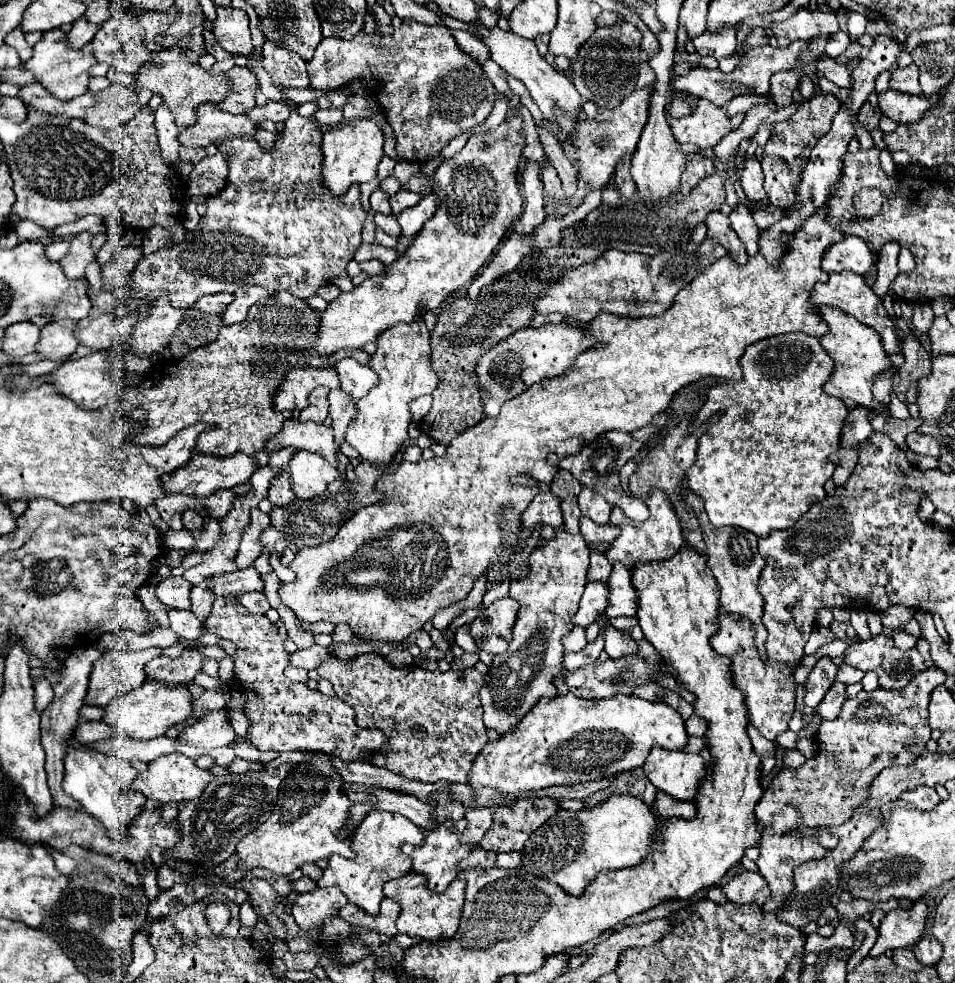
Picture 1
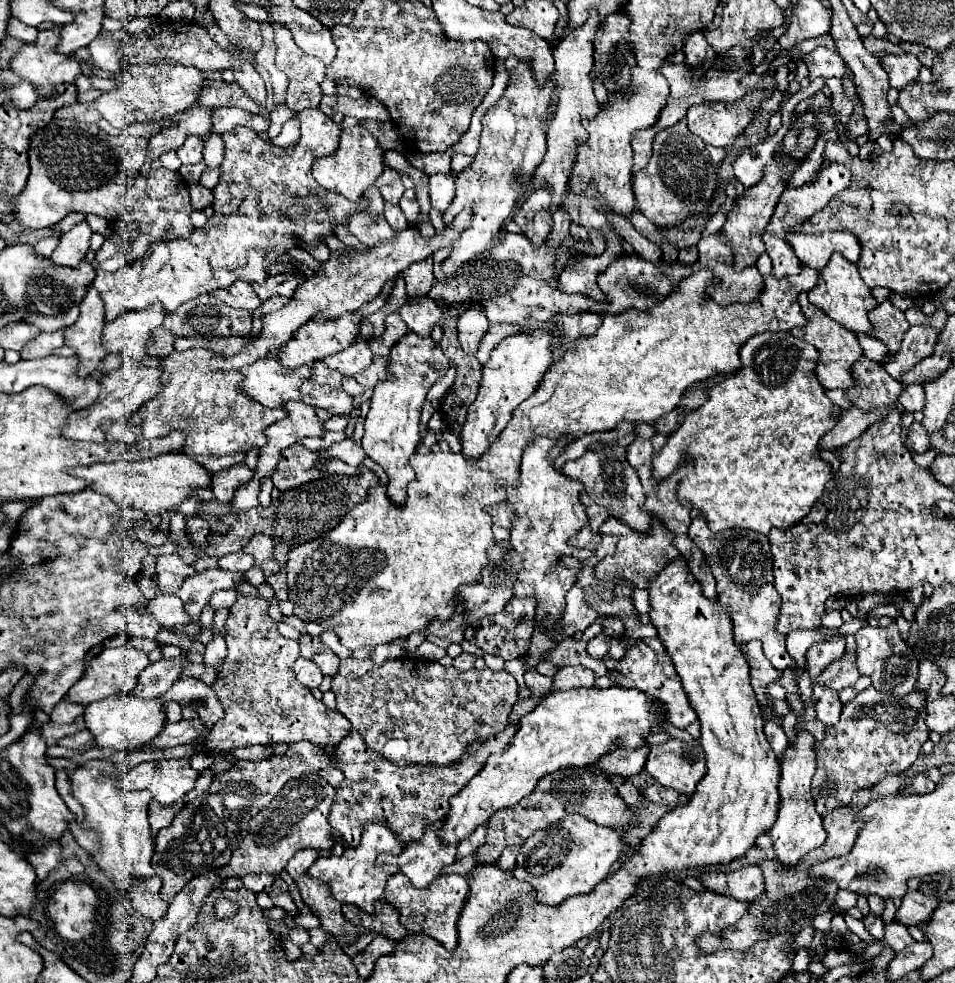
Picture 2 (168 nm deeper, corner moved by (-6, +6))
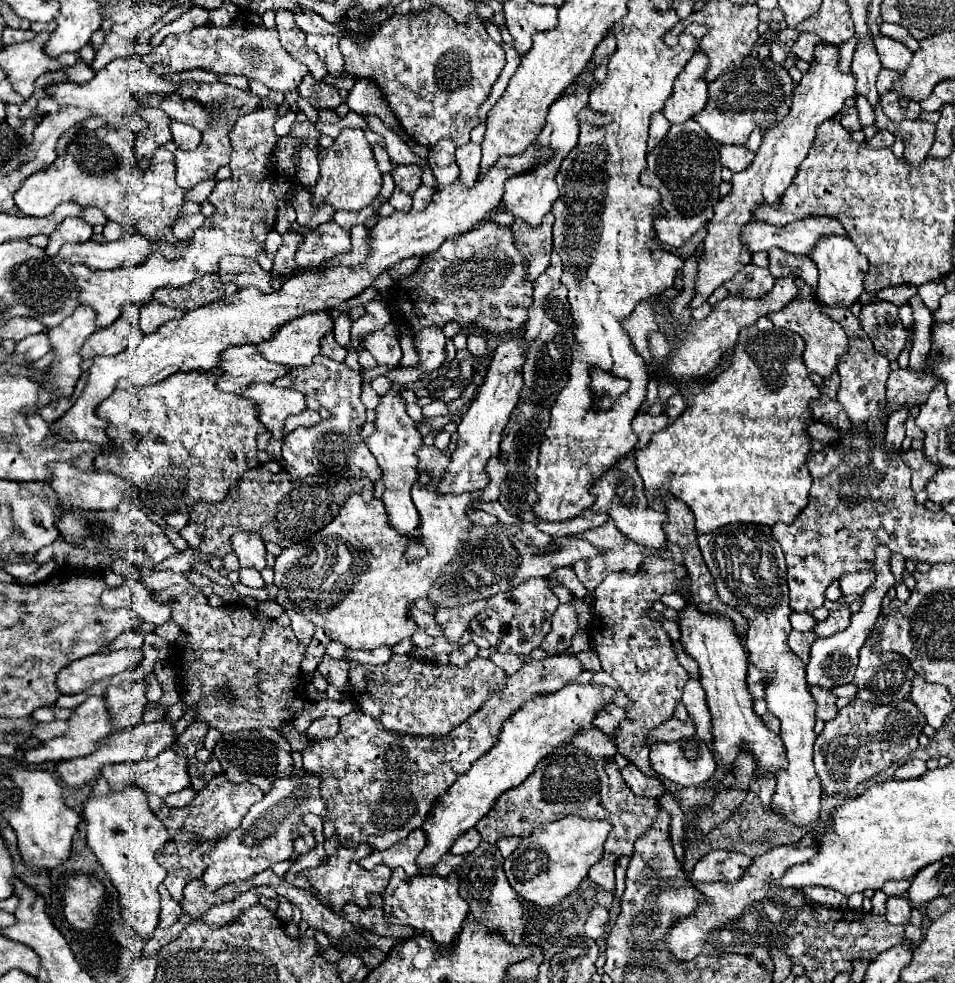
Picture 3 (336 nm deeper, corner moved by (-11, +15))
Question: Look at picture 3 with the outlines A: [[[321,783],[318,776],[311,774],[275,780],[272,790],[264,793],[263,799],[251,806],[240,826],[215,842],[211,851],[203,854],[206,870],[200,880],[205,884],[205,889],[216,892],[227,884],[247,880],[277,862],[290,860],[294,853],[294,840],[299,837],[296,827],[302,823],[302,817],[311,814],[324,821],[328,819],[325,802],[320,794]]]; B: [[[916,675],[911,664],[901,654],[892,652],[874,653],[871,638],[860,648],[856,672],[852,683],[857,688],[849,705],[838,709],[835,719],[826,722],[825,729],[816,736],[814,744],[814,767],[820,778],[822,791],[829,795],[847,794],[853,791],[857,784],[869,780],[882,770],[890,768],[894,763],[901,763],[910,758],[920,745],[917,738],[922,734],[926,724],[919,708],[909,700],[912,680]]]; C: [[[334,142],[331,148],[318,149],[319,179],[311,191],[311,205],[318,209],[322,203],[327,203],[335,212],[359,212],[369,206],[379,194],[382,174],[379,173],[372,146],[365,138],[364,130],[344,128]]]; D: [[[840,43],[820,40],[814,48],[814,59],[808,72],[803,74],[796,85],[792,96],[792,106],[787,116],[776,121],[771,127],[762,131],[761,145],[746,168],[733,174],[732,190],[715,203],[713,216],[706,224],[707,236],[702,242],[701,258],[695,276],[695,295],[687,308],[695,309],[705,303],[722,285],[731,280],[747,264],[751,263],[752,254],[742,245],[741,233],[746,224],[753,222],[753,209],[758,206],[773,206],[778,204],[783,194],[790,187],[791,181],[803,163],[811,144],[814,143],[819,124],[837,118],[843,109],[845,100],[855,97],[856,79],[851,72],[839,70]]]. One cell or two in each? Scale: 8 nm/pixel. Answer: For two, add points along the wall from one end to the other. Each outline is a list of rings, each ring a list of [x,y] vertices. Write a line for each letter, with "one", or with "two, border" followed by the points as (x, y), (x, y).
A: one
B: two, border (854, 699), (862, 699), (871, 703), (890, 703), (892, 701), (908, 699)
C: one
D: one

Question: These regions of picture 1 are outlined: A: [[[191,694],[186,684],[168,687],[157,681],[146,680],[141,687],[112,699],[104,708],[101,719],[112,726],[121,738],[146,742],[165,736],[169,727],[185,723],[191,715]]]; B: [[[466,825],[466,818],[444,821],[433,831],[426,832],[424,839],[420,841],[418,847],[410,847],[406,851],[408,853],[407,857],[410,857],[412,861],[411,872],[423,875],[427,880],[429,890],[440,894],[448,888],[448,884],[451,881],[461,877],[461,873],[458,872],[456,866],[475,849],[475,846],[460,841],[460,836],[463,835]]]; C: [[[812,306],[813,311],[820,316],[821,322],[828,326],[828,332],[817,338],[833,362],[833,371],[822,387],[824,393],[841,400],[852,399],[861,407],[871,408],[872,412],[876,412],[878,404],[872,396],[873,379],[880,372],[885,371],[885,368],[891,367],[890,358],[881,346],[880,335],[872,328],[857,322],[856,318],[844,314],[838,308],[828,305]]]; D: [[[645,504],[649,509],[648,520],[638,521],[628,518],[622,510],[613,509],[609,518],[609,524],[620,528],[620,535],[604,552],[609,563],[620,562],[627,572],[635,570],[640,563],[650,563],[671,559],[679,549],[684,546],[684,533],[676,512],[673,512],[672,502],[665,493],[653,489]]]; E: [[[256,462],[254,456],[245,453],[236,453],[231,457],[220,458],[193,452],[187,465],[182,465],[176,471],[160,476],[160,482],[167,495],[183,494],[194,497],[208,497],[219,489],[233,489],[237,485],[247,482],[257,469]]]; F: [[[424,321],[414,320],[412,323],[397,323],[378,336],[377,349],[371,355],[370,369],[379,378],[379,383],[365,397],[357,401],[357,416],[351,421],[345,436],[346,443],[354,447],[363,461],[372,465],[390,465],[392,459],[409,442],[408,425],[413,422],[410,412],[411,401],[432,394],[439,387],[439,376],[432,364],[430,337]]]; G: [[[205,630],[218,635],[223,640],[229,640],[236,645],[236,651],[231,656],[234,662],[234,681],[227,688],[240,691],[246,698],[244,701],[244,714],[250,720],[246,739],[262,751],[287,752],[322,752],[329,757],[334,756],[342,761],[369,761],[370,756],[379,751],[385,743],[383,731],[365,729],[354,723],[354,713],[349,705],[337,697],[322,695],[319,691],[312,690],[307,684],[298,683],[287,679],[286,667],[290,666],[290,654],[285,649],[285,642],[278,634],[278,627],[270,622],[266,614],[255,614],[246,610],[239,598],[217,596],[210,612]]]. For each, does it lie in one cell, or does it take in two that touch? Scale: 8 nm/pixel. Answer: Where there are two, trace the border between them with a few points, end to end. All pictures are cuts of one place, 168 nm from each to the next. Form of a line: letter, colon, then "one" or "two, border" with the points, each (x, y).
A: one
B: one
C: one
D: one
E: one
F: one
G: one

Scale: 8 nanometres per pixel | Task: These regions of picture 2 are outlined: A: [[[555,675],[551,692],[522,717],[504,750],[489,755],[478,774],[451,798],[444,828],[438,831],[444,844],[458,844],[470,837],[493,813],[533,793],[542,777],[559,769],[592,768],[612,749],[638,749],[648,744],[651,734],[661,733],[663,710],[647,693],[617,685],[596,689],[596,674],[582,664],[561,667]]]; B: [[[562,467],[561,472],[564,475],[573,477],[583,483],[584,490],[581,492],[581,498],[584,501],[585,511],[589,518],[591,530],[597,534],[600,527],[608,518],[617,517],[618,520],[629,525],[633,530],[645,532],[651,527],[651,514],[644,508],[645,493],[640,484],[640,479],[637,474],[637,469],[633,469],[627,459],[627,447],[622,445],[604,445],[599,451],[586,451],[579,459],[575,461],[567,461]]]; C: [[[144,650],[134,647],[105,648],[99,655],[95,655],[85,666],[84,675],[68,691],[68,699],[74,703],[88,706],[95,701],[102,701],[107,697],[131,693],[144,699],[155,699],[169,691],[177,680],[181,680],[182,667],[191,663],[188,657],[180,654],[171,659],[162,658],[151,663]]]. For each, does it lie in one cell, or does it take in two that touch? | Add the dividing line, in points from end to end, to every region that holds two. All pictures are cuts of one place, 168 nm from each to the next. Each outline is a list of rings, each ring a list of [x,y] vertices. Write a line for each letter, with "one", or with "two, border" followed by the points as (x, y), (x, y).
A: two, border (593, 688), (577, 687), (566, 690), (554, 689), (551, 691)
B: two, border (584, 488), (588, 497), (597, 504), (600, 504), (610, 516)
C: two, border (150, 662), (138, 674), (137, 682), (131, 692)

